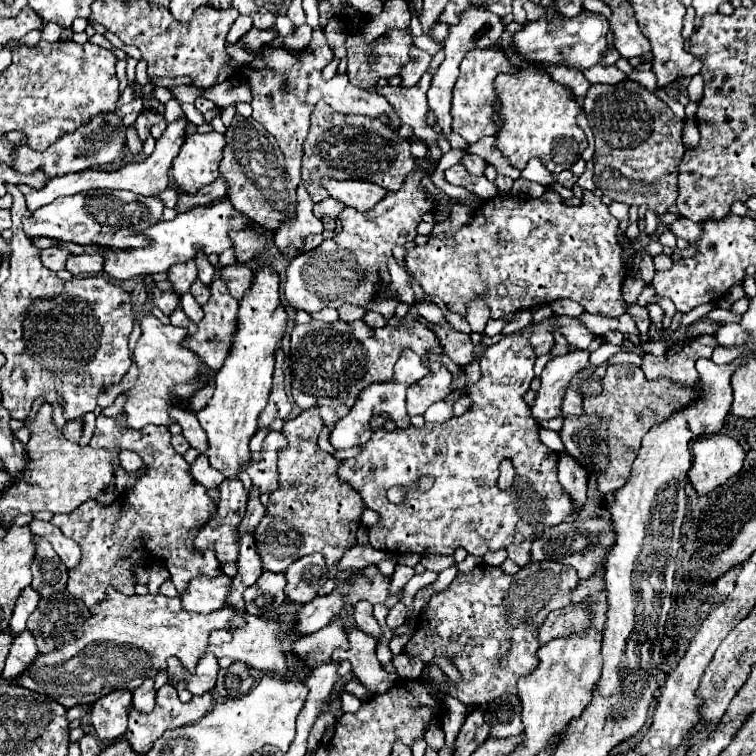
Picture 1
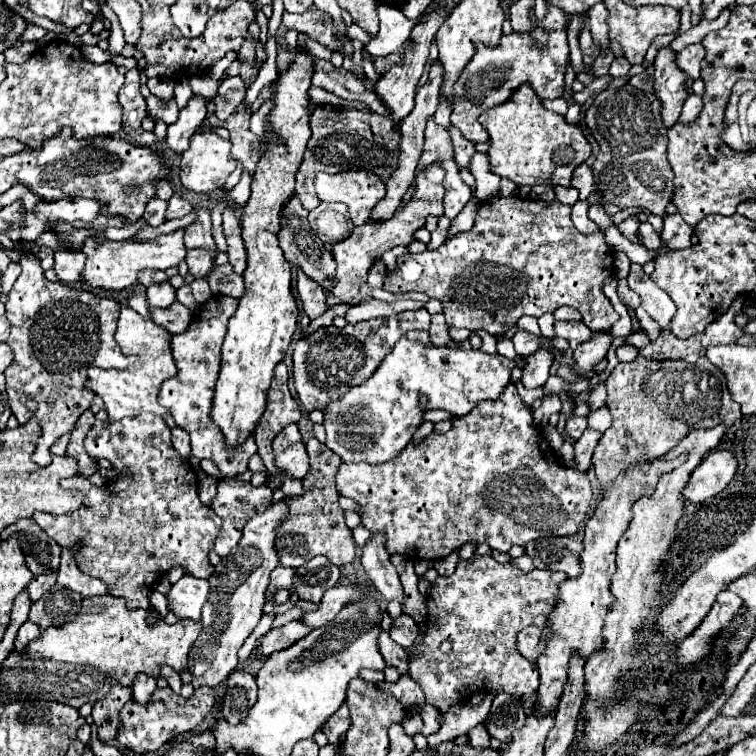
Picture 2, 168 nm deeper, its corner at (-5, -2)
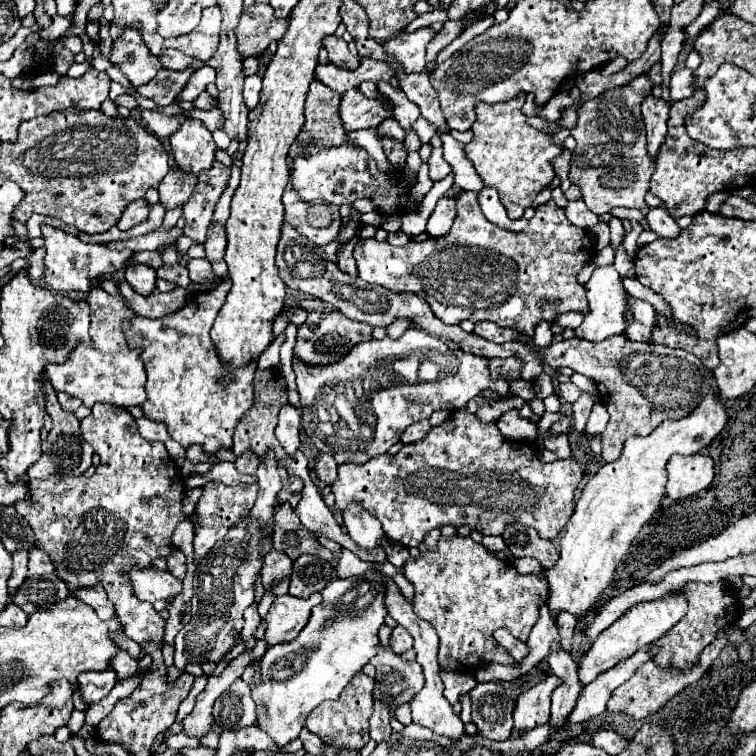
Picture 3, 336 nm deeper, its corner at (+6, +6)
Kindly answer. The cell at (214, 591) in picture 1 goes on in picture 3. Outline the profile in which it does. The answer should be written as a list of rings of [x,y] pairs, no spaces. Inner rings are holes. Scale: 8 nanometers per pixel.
[[[132,568],[130,578],[134,582],[134,592],[140,600],[146,602],[156,602],[156,600],[170,600],[176,598],[182,592],[182,580],[172,576],[166,570],[158,568]]]

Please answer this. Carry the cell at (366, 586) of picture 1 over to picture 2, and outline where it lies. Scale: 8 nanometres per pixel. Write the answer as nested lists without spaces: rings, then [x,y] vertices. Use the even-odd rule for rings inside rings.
[[[349,584],[349,586],[335,586],[331,590],[327,590],[327,594],[323,594],[321,598],[321,604],[319,604],[319,610],[315,612],[303,612],[299,616],[299,620],[303,624],[307,624],[309,628],[319,628],[327,622],[331,622],[337,612],[351,600],[357,600],[361,598],[363,594],[367,594],[367,588],[365,586],[355,586],[355,584]]]

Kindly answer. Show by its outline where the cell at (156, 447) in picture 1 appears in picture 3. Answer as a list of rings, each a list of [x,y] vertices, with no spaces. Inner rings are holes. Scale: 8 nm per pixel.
[[[96,404],[96,406],[92,408],[92,414],[80,422],[80,432],[82,432],[82,438],[84,438],[88,444],[92,445],[95,453],[100,456],[100,464],[96,466],[96,472],[94,472],[90,478],[86,478],[86,476],[76,476],[76,478],[74,478],[74,476],[50,476],[50,478],[46,478],[46,480],[32,480],[32,478],[28,478],[28,486],[30,486],[32,494],[30,494],[28,500],[16,502],[14,508],[16,508],[18,514],[22,514],[22,516],[30,522],[30,526],[34,528],[34,534],[36,534],[36,548],[44,550],[44,552],[52,558],[52,562],[54,562],[54,566],[56,566],[56,572],[58,572],[58,576],[60,576],[64,582],[68,582],[68,584],[72,584],[72,586],[76,586],[76,588],[80,588],[80,586],[102,584],[104,590],[108,592],[108,598],[112,600],[112,604],[114,604],[114,608],[116,608],[116,614],[118,614],[120,620],[124,622],[124,628],[126,628],[124,634],[126,634],[128,638],[132,638],[134,642],[138,642],[140,646],[144,646],[144,644],[148,644],[148,642],[162,644],[164,620],[162,620],[160,614],[152,608],[152,604],[142,602],[142,600],[136,598],[134,588],[132,588],[132,580],[130,580],[130,568],[132,568],[132,566],[150,568],[152,562],[154,562],[156,558],[168,558],[168,556],[174,552],[172,534],[174,534],[174,530],[176,530],[176,524],[182,522],[182,520],[186,520],[186,514],[182,512],[182,506],[184,506],[182,500],[184,500],[184,492],[186,492],[184,476],[182,476],[180,470],[176,468],[174,460],[168,456],[166,446],[164,446],[162,442],[148,442],[148,440],[144,440],[144,438],[140,436],[140,432],[138,432],[136,418],[134,418],[126,408],[122,408],[122,406],[104,406],[104,404]]]

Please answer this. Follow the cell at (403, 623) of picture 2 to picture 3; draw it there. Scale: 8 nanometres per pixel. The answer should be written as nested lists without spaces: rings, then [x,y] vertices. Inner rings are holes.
[[[396,626],[390,634],[390,648],[396,650],[398,654],[402,654],[404,650],[412,648],[412,636],[402,626]]]

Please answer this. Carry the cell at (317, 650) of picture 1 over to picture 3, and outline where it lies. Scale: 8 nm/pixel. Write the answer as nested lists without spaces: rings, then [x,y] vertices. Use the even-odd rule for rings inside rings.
[[[366,570],[358,578],[332,580],[322,590],[322,598],[322,604],[312,608],[312,616],[304,630],[298,634],[298,638],[294,638],[292,642],[280,642],[276,646],[270,646],[260,658],[260,684],[252,688],[252,698],[258,704],[256,726],[264,730],[278,748],[294,740],[304,728],[308,714],[324,700],[334,700],[352,680],[352,676],[360,672],[364,664],[368,664],[372,654],[376,654],[378,628],[384,624],[384,616],[388,614],[384,606],[384,580],[376,570]]]

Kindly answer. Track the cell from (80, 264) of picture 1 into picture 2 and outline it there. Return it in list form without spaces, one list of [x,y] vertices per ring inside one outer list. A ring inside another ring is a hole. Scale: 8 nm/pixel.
[[[55,250],[55,264],[53,270],[57,274],[57,280],[63,284],[73,284],[79,282],[81,268],[85,266],[85,256],[81,252],[65,252],[65,250]]]

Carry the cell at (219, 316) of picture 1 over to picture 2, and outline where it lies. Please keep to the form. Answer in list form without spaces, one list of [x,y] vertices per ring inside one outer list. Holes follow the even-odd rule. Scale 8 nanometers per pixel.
[[[213,296],[209,302],[205,302],[199,308],[189,328],[183,334],[175,334],[171,338],[171,350],[177,364],[177,374],[175,378],[163,382],[159,390],[159,404],[165,406],[173,416],[175,424],[191,436],[191,452],[197,458],[213,460],[219,466],[221,474],[227,478],[245,472],[249,458],[257,452],[253,434],[251,438],[247,438],[247,442],[243,442],[243,446],[235,446],[235,450],[227,450],[227,446],[223,446],[223,434],[219,434],[219,426],[211,422],[215,382],[221,366],[221,344],[227,334],[227,322],[235,312],[237,302],[239,300],[231,296]]]

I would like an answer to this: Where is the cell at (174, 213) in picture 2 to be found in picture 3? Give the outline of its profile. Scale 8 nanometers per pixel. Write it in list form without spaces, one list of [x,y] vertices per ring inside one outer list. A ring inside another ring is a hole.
[[[144,198],[128,204],[128,208],[124,210],[124,214],[122,214],[122,218],[120,218],[118,228],[120,228],[120,230],[130,230],[132,226],[144,222],[144,220],[148,218],[150,210],[152,210],[152,206],[150,206],[148,200],[144,200]]]

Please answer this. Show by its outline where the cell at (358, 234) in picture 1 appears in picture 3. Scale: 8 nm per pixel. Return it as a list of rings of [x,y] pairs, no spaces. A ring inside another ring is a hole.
[[[434,148],[432,150],[432,154],[428,158],[428,166],[430,166],[430,178],[432,180],[442,180],[452,172],[450,164],[442,156],[442,148]]]

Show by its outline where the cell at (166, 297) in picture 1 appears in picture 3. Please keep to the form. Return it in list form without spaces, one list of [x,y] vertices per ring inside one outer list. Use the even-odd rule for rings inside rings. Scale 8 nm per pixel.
[[[130,264],[126,268],[128,284],[142,296],[150,296],[156,288],[156,270],[146,264]]]

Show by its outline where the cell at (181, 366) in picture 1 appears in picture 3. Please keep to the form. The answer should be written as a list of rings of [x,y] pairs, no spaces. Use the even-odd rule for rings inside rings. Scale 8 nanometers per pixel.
[[[92,288],[86,296],[92,310],[90,336],[92,344],[76,346],[74,354],[64,364],[48,366],[46,374],[54,390],[64,390],[82,400],[84,406],[92,408],[96,402],[116,404],[116,406],[140,406],[146,400],[144,384],[146,370],[140,358],[140,348],[130,348],[124,336],[124,322],[136,318],[122,296],[112,296],[106,290]]]

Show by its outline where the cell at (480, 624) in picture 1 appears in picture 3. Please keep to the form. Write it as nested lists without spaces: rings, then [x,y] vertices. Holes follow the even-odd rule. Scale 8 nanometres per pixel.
[[[470,536],[440,538],[434,552],[422,552],[404,566],[404,576],[414,584],[416,614],[430,622],[440,636],[438,664],[442,672],[472,672],[488,664],[520,666],[506,650],[498,648],[492,632],[508,628],[526,640],[548,598],[546,576],[518,574],[510,562],[498,560]]]

